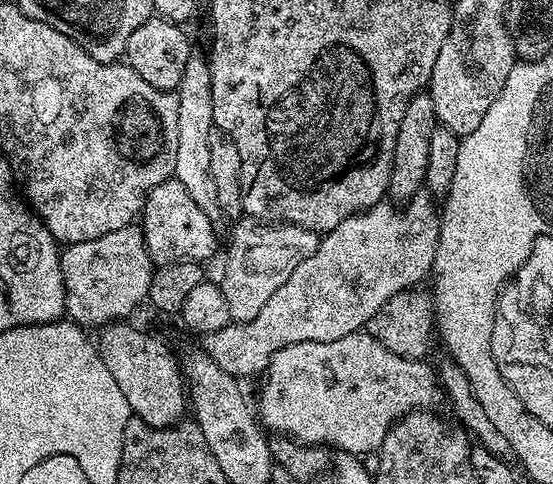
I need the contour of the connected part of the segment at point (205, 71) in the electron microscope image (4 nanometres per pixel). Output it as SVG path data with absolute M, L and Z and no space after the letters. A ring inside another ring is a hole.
M191 56L184 64L184 76L180 76L178 85L178 111L180 112L179 127L180 137L176 147L176 168L173 177L188 188L188 196L204 208L204 212L210 221L218 224L223 221L222 209L218 207L216 200L216 184L212 180L212 168L210 160L212 152L216 149L215 143L210 143L210 137L216 134L214 117L212 116L212 76L210 75L210 64L205 57Z

